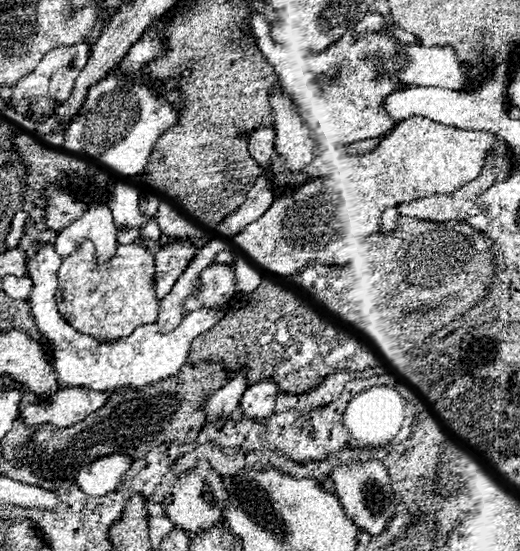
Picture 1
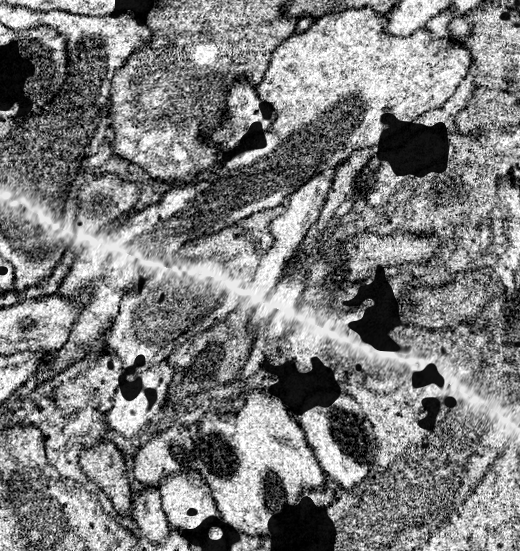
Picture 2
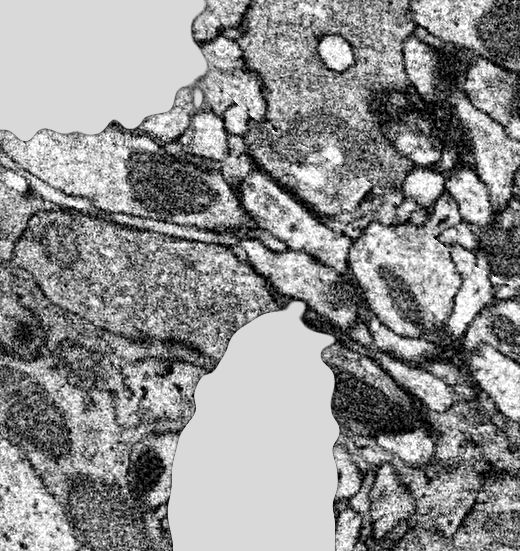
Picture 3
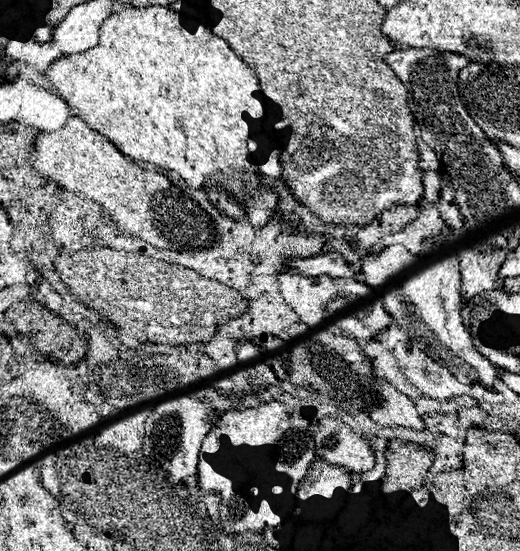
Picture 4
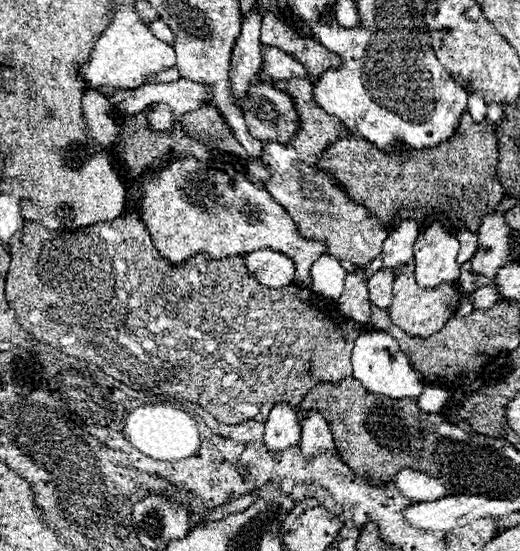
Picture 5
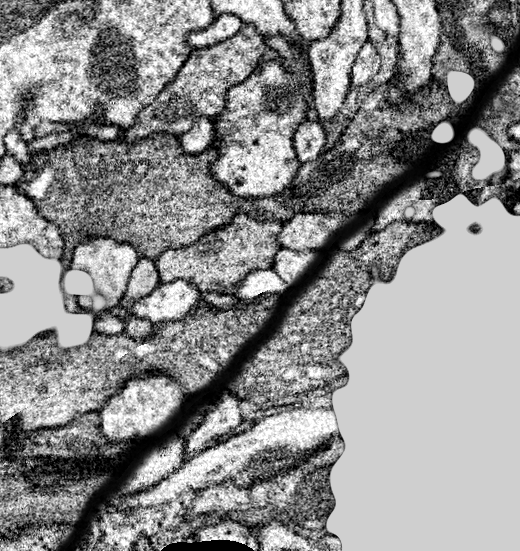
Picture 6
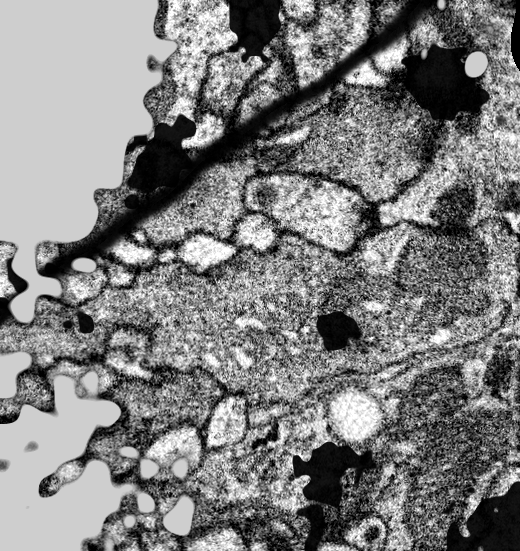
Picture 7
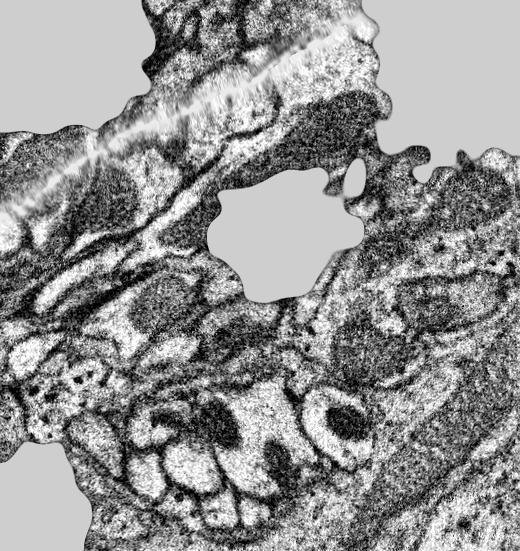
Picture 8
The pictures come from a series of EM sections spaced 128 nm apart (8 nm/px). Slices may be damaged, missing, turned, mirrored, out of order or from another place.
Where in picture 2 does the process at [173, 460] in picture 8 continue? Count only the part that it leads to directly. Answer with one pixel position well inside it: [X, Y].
[186, 499]

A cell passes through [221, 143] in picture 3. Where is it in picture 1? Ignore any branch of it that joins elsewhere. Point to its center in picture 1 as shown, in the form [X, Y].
[293, 145]

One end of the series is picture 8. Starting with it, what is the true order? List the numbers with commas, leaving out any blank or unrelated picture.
8, 2, 4, 3, 1, 5, 7, 6

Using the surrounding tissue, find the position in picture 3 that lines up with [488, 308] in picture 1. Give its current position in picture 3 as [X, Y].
[10, 300]

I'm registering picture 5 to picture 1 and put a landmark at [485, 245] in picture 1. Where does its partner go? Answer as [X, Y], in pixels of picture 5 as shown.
[30, 251]

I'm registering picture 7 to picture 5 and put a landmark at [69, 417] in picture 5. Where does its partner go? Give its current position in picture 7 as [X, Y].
[449, 410]

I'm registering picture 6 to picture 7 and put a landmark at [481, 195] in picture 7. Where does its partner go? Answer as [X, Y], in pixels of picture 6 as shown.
[461, 184]

